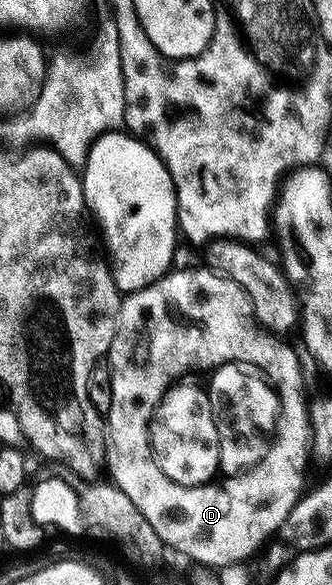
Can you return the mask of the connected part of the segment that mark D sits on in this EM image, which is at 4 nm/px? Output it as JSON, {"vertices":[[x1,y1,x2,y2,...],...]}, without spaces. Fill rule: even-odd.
{"vertices":[[205,267,177,269,140,291,125,294,118,306,116,331,108,354,108,408,104,413,105,468,108,477,110,473,109,480,120,491,124,491,124,495,136,503,136,511,140,511,148,523,152,523,163,546,170,548,171,545,176,552,191,557,191,562,223,567,245,562,258,548,261,550,267,544,265,541,269,539,270,533,271,537,277,534,284,519,288,519,288,511,292,511,302,496,302,484,306,481,306,457,308,461,308,450,311,448,308,399,302,395,304,384,293,344,285,345,281,336,259,325,253,303,236,282],[233,361,254,364,278,394,280,412,269,449,258,464,237,476,223,476,219,485,207,483,190,488,177,485,161,470,150,446,150,421,154,412,171,386,185,378,182,377,185,373,193,369,213,371]]}

